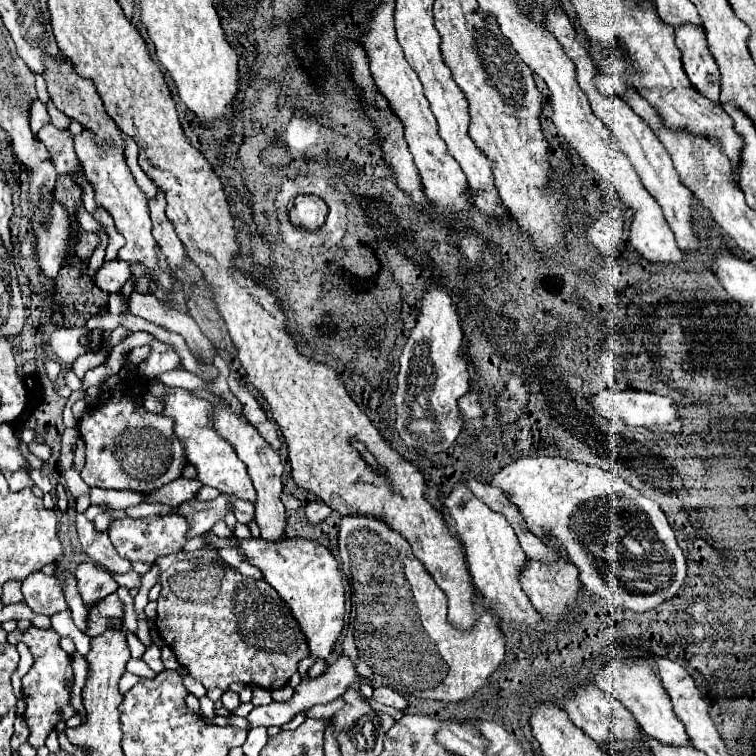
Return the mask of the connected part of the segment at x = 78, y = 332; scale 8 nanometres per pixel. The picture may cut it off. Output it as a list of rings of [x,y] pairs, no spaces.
[[[63,327],[63,329],[53,331],[49,343],[51,343],[55,355],[57,355],[67,367],[71,367],[73,361],[87,351],[87,347],[85,347],[85,337],[87,337],[87,333],[89,333],[87,327],[81,327],[81,329],[75,329],[75,327],[73,327],[73,329],[65,329],[65,327]]]

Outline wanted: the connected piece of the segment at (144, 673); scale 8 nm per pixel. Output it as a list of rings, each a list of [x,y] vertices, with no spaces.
[[[129,659],[127,661],[127,671],[135,673],[139,677],[155,677],[155,671],[151,671],[143,659]]]

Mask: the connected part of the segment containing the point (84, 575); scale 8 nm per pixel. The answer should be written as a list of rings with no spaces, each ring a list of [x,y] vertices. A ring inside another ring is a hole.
[[[81,563],[75,571],[77,575],[77,589],[83,597],[83,603],[87,609],[103,601],[107,595],[111,595],[119,585],[113,581],[111,573],[99,567],[97,563]]]

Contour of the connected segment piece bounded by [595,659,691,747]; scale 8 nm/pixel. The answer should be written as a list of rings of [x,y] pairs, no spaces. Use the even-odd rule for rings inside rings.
[[[645,659],[609,663],[609,665],[601,667],[599,671],[595,671],[595,683],[597,683],[597,679],[599,679],[601,689],[615,693],[615,699],[621,701],[633,713],[633,717],[637,719],[637,723],[649,737],[657,739],[663,745],[673,745],[673,747],[691,745],[683,721],[673,711],[673,703],[671,703],[667,691],[663,689],[661,681],[655,677],[651,665]]]

